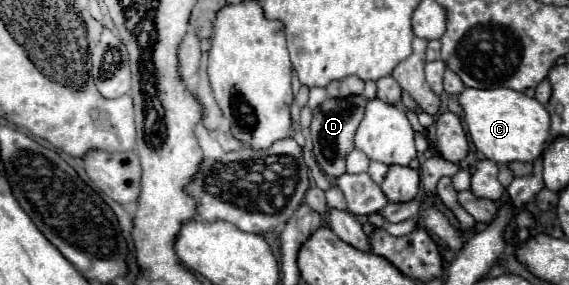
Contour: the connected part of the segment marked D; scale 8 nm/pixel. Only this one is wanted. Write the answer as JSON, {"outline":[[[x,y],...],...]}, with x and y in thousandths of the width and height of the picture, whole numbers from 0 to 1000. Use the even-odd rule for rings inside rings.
{"outline":[[[612,337],[612,344],[573,344],[559,386],[548,400],[545,428],[545,484],[548,484],[548,533],[555,568],[562,575],[566,604],[580,625],[594,625],[608,604],[605,568],[608,547],[622,526],[622,470],[636,428],[636,400],[643,386],[643,337]]]}

